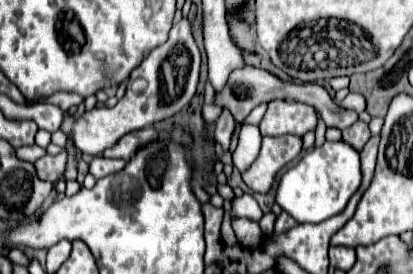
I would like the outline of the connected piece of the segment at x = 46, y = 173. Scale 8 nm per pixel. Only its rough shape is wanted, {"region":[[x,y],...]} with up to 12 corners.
{"region":[[67,153],[43,155],[33,165],[43,181],[59,181]]}

